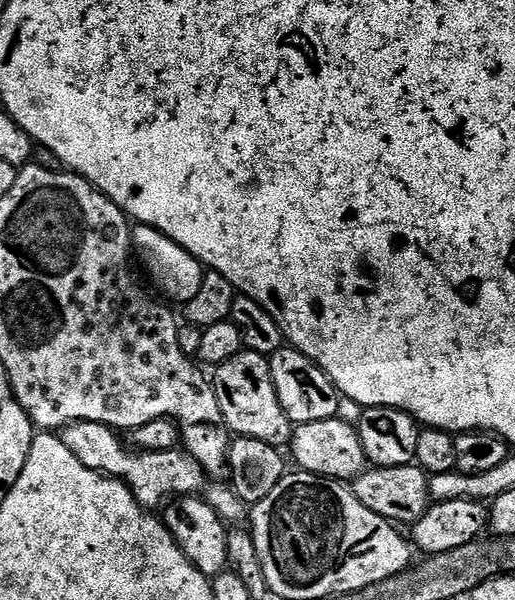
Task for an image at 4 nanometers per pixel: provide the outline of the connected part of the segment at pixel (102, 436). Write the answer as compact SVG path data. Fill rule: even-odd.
M75 421L71 425L66 425L60 430L59 436L67 451L71 451L71 455L75 455L75 459L79 459L83 467L95 469L107 477L116 477L117 480L124 481L125 486L132 491L133 498L146 511L160 510L167 499L192 497L202 492L201 480L206 480L207 474L192 455L180 448L150 453L130 451L126 442L122 438L122 442L117 438L120 437L118 430L111 428L110 425L90 421Z

